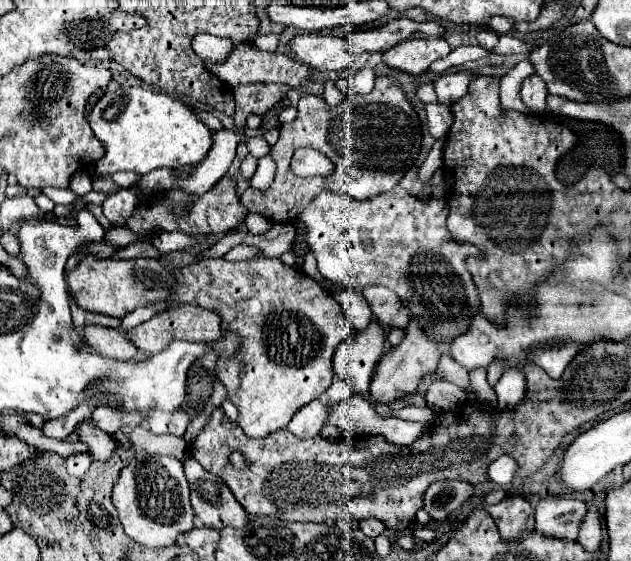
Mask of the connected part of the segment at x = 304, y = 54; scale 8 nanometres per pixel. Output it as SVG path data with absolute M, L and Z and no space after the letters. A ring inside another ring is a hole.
M300 34L292 40L292 52L296 58L320 72L338 72L348 68L356 60L356 54L348 48L348 40L340 36Z

